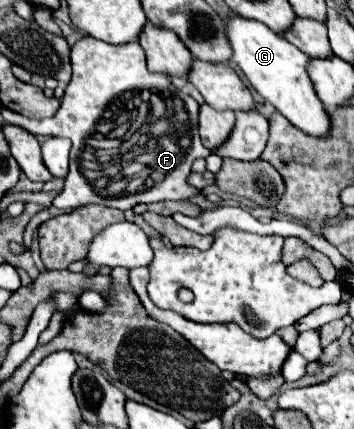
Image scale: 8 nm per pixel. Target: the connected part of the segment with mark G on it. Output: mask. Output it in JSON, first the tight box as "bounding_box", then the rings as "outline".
{"bounding_box":[228,16,330,138],"outline":[[[234,16],[228,22],[228,40],[234,50],[232,60],[242,68],[248,82],[266,102],[270,102],[280,114],[284,114],[296,128],[314,138],[324,138],[330,132],[330,114],[318,98],[314,82],[308,74],[308,66],[312,60],[310,56],[300,52],[286,38],[274,34],[268,26],[240,16]]]}

